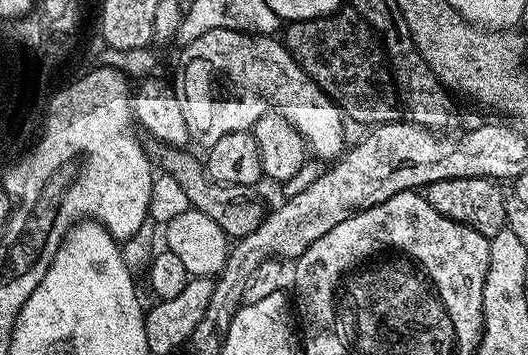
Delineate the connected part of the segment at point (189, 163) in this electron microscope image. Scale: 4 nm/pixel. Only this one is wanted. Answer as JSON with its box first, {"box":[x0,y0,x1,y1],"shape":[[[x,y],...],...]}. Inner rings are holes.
{"box":[146,139,266,239],"shape":[[[155,139],[149,140],[146,145],[148,155],[163,172],[170,174],[182,185],[186,191],[191,208],[202,211],[222,227],[222,231],[230,239],[239,239],[250,235],[260,226],[258,215],[266,215],[266,205],[260,202],[257,191],[250,185],[226,185],[213,181],[209,175],[205,162],[200,161],[184,147],[165,145],[164,142]]]}

